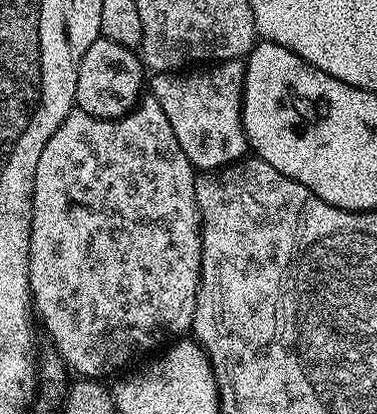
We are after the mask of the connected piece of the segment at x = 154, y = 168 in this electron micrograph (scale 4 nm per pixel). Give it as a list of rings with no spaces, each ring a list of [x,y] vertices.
[[[150,94],[141,95],[138,106],[116,120],[103,120],[74,110],[62,122],[62,126],[50,134],[50,142],[46,142],[46,147],[42,149],[42,158],[38,158],[38,170],[34,174],[28,281],[32,287],[32,303],[39,317],[41,314],[44,318],[44,324],[60,350],[59,357],[71,369],[73,367],[80,372],[78,374],[81,377],[112,376],[119,368],[126,367],[135,356],[144,356],[152,351],[155,353],[161,346],[167,345],[173,338],[183,337],[191,329],[196,313],[196,295],[200,289],[202,262],[200,207],[196,201],[197,175],[190,158],[186,158],[182,146],[178,146],[178,138],[174,138],[174,126],[170,126],[166,110],[162,110],[158,98]]]

